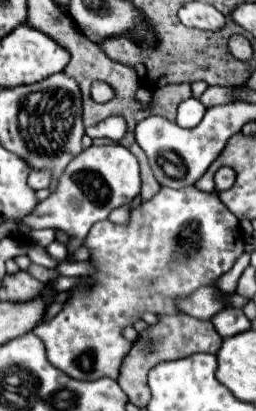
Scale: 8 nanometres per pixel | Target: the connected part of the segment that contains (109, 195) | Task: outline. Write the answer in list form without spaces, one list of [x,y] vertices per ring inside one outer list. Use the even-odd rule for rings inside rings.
[[[121,144],[107,146],[89,146],[77,154],[63,178],[59,178],[59,190],[47,200],[39,202],[31,214],[23,218],[27,228],[61,228],[69,234],[69,254],[73,254],[85,240],[89,228],[97,220],[105,220],[113,208],[119,208],[125,202],[131,202],[141,190],[139,180],[139,162],[137,158]]]

